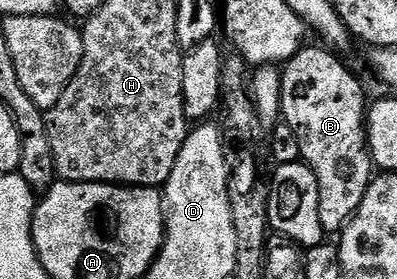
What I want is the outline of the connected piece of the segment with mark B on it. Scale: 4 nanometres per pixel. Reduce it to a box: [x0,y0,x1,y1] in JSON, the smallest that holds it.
[281,45,373,232]

